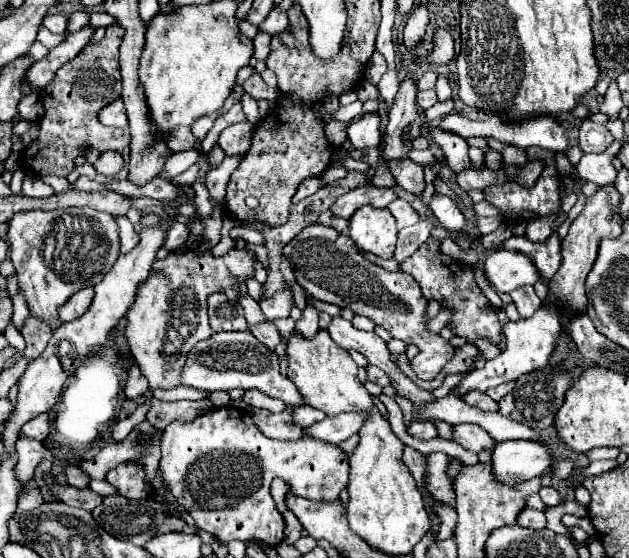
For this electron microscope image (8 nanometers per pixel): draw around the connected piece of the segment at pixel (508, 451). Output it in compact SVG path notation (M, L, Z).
M536 441L496 443L492 453L492 475L502 485L518 485L542 475L552 463L546 445Z

